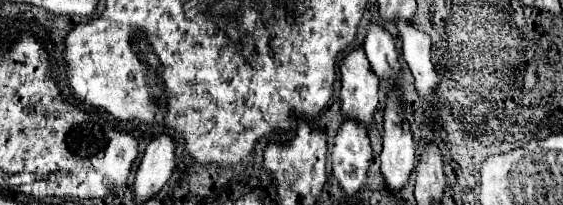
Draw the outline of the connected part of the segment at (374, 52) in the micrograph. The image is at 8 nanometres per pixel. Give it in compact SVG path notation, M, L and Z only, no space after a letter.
M369 23L363 47L373 71L379 77L387 77L391 83L395 83L399 79L401 67L399 67L399 55L395 51L395 41L389 35L389 31Z

